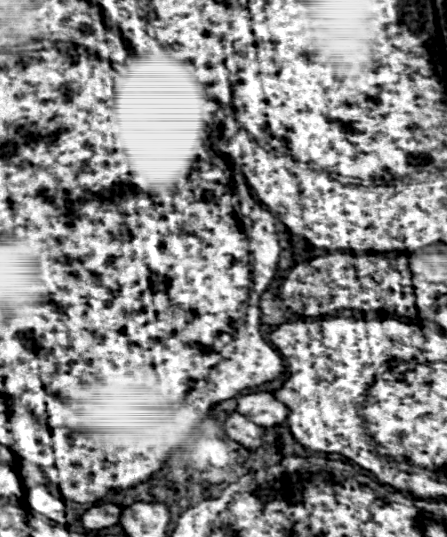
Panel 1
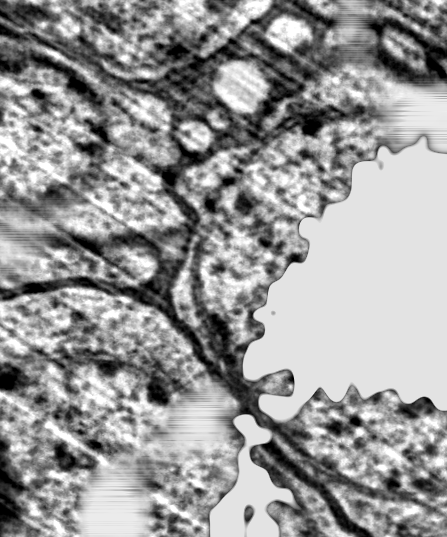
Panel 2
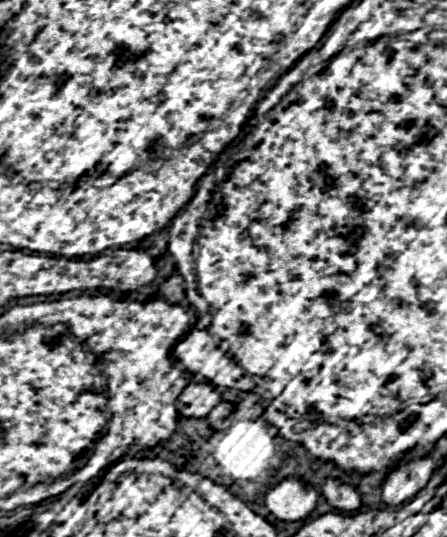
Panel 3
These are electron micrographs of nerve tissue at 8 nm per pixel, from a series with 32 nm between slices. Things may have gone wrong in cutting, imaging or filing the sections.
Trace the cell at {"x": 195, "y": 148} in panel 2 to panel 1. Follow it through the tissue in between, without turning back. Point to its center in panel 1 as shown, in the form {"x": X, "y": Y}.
{"x": 265, "y": 410}

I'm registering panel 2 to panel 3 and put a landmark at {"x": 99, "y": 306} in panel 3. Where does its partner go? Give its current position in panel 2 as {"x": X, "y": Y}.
{"x": 99, "y": 233}

